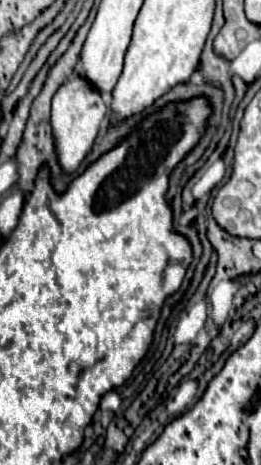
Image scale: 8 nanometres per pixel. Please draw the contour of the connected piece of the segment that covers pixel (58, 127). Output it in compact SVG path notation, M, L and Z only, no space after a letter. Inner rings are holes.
M73 72L73 76L65 84L61 84L61 88L55 92L51 126L53 126L53 134L55 134L57 156L59 156L59 162L65 172L77 170L81 160L89 154L89 150L97 138L97 132L107 118L107 112L109 112L109 108L103 100L101 92L93 92L93 88L89 88L89 84L85 84L85 80L81 80L81 76L77 76L77 72Z

